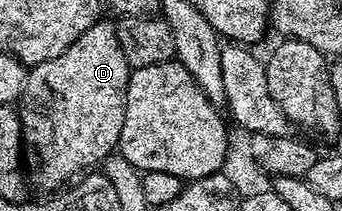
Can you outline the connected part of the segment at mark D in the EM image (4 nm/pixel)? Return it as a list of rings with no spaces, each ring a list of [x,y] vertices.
[[[107,19],[82,31],[62,55],[28,69],[18,112],[24,145],[32,148],[30,177],[35,184],[52,189],[48,191],[59,190],[114,152],[122,135],[129,72],[116,25]]]

